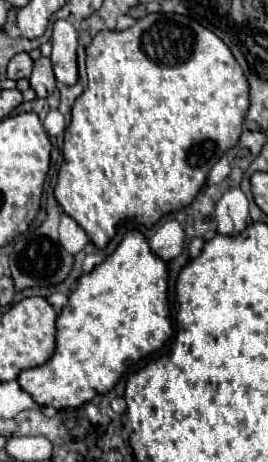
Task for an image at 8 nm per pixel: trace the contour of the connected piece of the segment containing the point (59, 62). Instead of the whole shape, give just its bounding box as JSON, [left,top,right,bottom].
[52,19,78,85]

